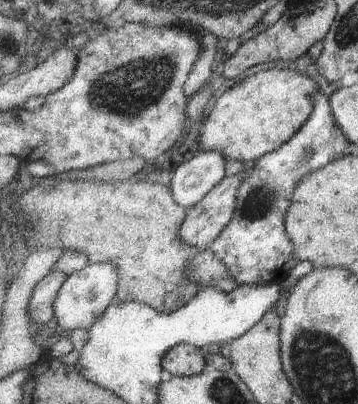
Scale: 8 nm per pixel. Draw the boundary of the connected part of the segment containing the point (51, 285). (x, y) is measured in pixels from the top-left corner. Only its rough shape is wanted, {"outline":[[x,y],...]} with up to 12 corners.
{"outline":[[54,272],[36,286],[31,320],[46,327],[68,279]]}

